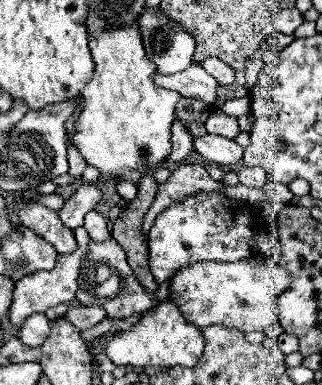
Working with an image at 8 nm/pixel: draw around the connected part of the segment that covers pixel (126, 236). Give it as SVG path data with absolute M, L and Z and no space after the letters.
M143 174L135 200L131 200L123 208L111 232L115 242L119 242L119 246L125 250L133 274L149 292L155 292L159 284L155 284L155 278L151 276L151 270L147 264L147 240L141 230L143 228L141 224L143 224L145 212L155 200L155 194L157 194L157 182L153 174Z

